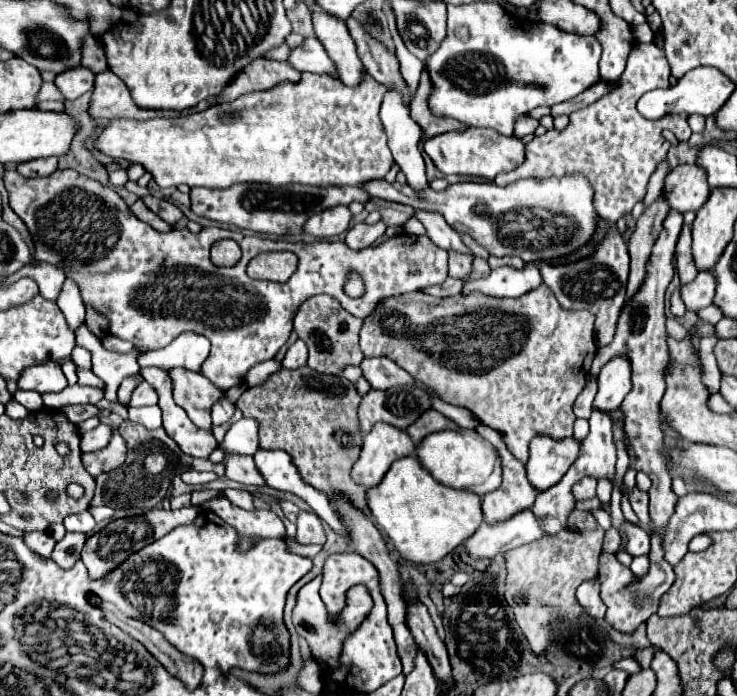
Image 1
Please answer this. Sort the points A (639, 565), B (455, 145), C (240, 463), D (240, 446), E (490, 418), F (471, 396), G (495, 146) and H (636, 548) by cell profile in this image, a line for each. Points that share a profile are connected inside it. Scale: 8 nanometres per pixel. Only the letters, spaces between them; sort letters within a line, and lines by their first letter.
A
B G
C
D
E F
H

